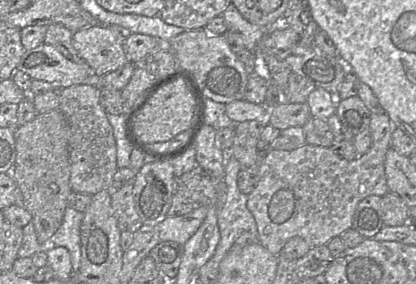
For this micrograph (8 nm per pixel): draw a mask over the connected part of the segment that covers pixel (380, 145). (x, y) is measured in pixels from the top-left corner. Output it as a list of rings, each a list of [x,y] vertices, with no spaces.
[[[384,112],[380,114],[371,114],[370,131],[372,134],[372,145],[368,152],[361,155],[359,158],[354,160],[346,160],[337,155],[331,148],[316,146],[311,144],[305,144],[292,151],[286,150],[275,150],[272,149],[265,157],[260,158],[259,162],[259,181],[255,189],[248,195],[247,208],[254,216],[257,230],[259,234],[259,243],[264,246],[270,253],[279,255],[282,248],[285,246],[287,241],[294,237],[303,238],[311,247],[327,245],[327,243],[336,236],[342,235],[345,231],[352,228],[353,217],[356,208],[361,200],[369,195],[384,196],[389,192],[385,174],[385,158],[386,153],[390,147],[392,147],[392,132],[396,125],[392,122],[389,115]]]

